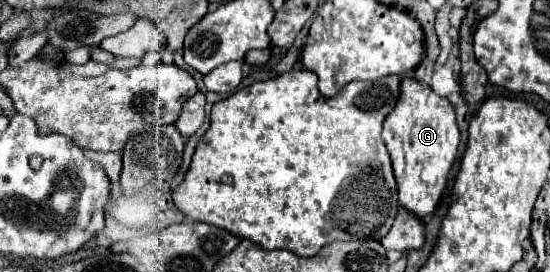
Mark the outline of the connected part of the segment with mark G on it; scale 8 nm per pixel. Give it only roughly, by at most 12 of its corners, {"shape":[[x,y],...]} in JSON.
{"shape":[[403,78],[383,124],[401,206],[425,218],[459,148],[451,102]]}

